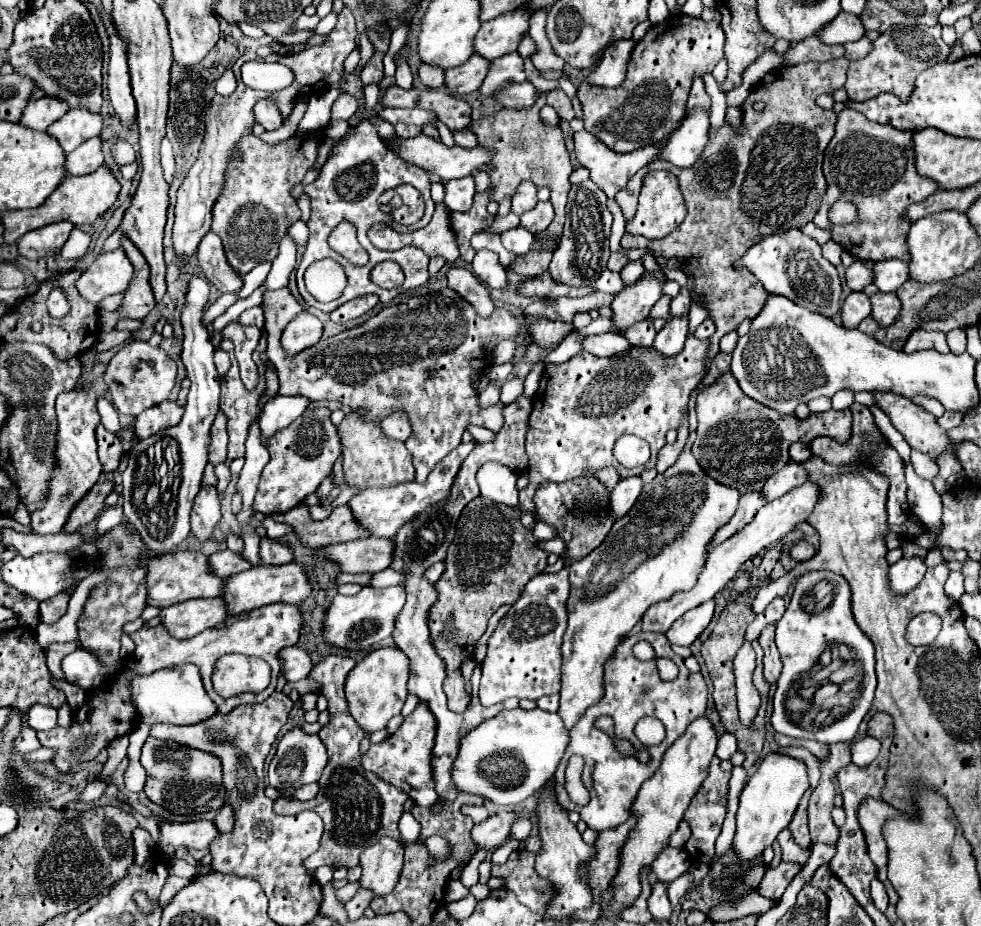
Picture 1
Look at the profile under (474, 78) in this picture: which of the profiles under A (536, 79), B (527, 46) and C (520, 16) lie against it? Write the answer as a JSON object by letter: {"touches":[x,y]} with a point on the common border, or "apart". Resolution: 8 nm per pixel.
{"A":"apart","B":"apart","C":{"touches":[483,56]}}

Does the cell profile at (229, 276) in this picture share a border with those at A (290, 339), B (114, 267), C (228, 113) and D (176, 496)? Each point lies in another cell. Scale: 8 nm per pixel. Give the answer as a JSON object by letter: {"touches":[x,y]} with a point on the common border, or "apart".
{"A":"apart","B":"apart","C":{"touches":[201,240]},"D":{"touches":[206,279]}}

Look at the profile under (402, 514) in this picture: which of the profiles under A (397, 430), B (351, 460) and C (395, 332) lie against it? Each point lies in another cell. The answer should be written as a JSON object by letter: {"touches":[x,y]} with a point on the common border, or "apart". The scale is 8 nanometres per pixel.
{"A":"apart","B":{"touches":[386,485]},"C":{"touches":[435,465]}}

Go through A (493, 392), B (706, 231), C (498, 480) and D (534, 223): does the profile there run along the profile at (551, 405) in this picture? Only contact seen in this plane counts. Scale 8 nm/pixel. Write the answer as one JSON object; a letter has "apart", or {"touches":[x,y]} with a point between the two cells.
{"A":"apart","B":{"touches":[707,353]},"C":{"touches":[518,499]},"D":"apart"}

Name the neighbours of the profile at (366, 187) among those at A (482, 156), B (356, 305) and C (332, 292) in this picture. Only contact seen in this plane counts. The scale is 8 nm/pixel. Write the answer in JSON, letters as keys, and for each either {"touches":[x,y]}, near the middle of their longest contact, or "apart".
{"A":{"touches":[404,159]},"B":{"touches":[358,296]},"C":{"touches":[311,293]}}

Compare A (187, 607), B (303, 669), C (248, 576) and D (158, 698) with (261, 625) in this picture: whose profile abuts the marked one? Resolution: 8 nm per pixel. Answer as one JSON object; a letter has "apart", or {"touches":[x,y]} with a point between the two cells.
{"A":{"touches":[184,638]},"B":{"touches":[283,648]},"C":{"touches":[264,606]},"D":{"touches":[175,665]}}

